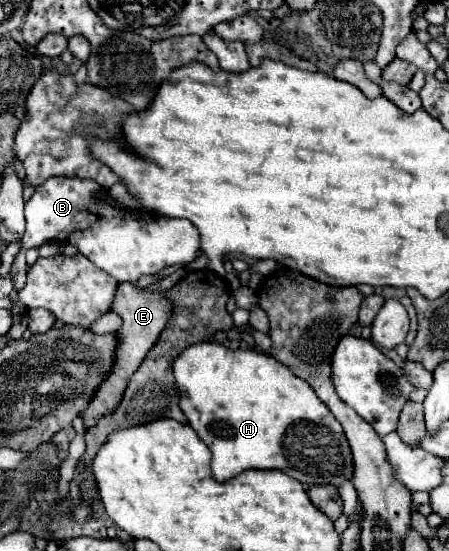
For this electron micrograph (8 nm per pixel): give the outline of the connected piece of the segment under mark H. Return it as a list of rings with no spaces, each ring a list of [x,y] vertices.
[[[198,343],[174,361],[174,377],[180,391],[180,409],[210,449],[212,473],[218,481],[234,479],[248,469],[280,469],[304,485],[340,487],[352,479],[352,451],[342,425],[312,387],[276,359],[252,349],[232,351],[216,343]]]

